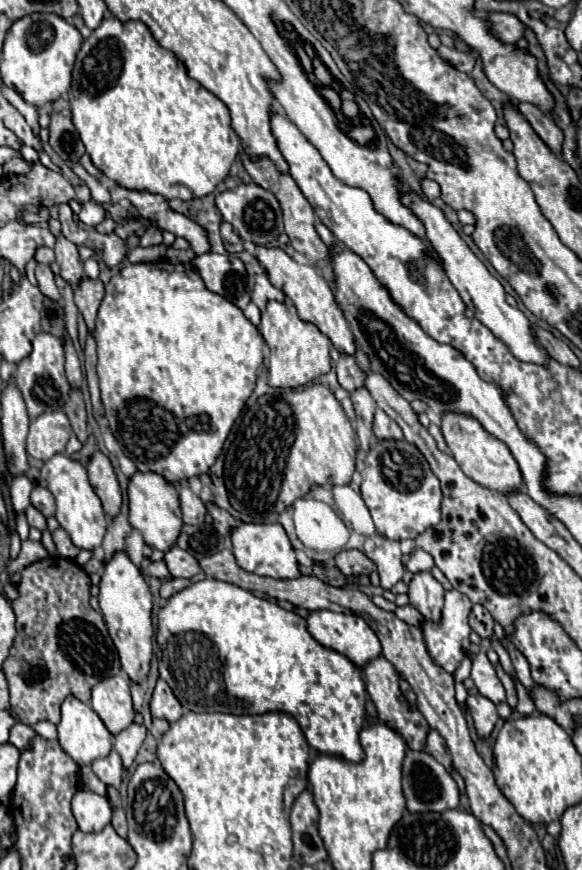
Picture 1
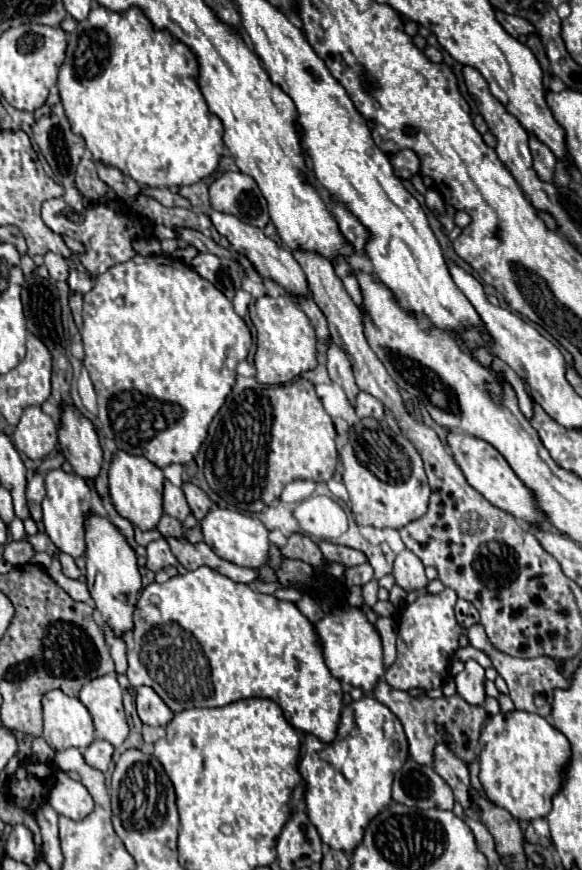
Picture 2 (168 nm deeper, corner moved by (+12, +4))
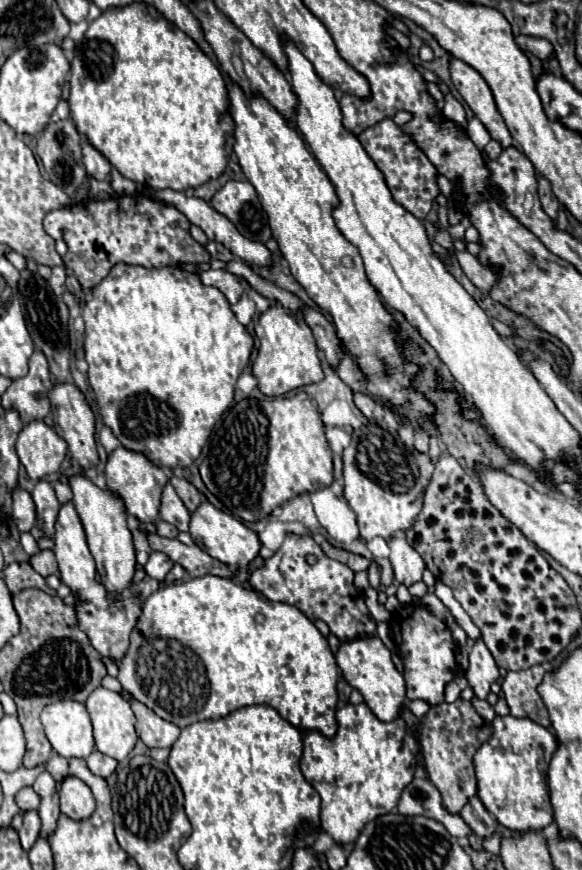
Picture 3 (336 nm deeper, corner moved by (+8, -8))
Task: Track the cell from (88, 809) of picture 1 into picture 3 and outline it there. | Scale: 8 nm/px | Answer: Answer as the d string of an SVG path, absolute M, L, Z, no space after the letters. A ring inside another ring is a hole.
M66 776L60 786L60 810L74 818L84 820L94 812L94 796L88 784L84 784L76 776Z

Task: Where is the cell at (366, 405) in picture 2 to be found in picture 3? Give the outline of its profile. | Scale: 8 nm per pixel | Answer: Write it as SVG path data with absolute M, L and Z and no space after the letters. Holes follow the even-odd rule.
M354 392L354 404L356 408L366 416L366 418L384 418L384 408L374 400L370 398L368 394L362 394L362 392Z

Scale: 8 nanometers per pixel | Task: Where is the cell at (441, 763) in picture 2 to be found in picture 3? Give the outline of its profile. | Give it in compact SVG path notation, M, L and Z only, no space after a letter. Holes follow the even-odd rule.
M474 796L462 810L460 814L464 818L464 822L474 830L476 836L480 838L490 838L492 834L498 832L498 822L492 818L492 814L484 808L484 804L480 802L478 796Z

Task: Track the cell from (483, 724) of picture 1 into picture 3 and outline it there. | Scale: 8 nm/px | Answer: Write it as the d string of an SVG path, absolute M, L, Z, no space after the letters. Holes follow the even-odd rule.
M478 638L472 646L472 652L470 652L470 666L466 670L466 678L468 678L468 684L474 688L474 694L478 698L486 698L488 692L490 692L490 686L492 682L496 682L498 678L498 666L496 662L492 660L492 654L488 652L486 644L482 638Z

